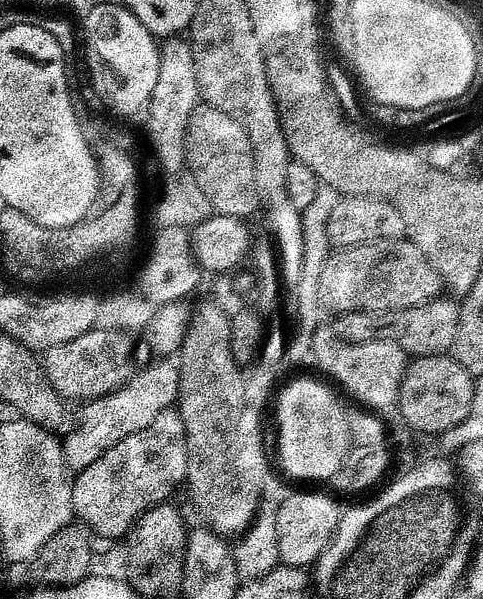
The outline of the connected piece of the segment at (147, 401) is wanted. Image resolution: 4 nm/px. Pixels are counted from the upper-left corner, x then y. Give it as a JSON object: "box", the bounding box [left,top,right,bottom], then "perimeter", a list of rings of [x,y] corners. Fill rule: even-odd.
{"box":[63,358,181,473],"perimeter":[[[163,358],[153,363],[157,364],[143,369],[141,374],[139,372],[134,375],[128,384],[117,389],[110,396],[90,400],[84,405],[85,413],[81,416],[82,428],[75,429],[69,437],[64,437],[63,440],[65,463],[74,473],[87,470],[89,466],[95,466],[95,462],[99,462],[99,458],[103,458],[103,454],[107,454],[107,450],[119,446],[119,442],[123,442],[125,438],[131,438],[133,434],[139,434],[141,430],[147,430],[147,426],[151,426],[151,422],[155,422],[155,418],[159,418],[159,414],[170,411],[178,403],[181,395],[180,359]]]}

